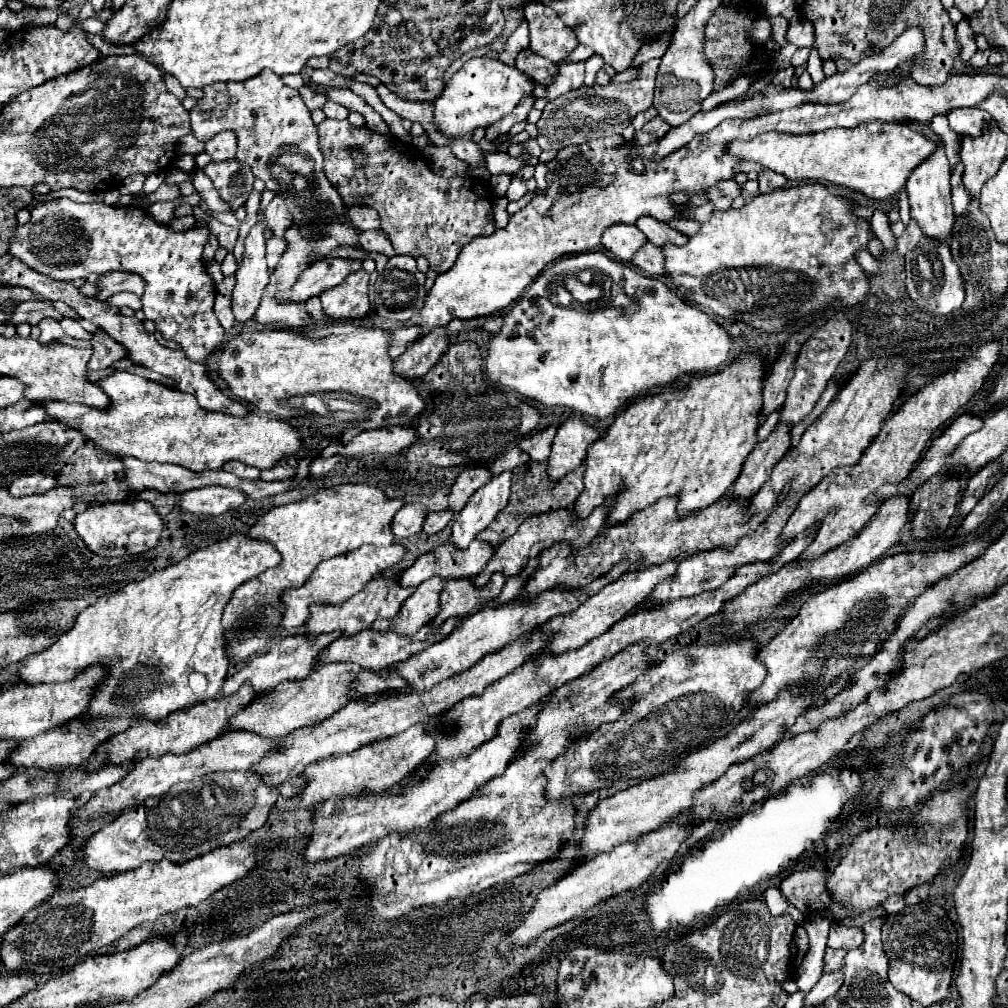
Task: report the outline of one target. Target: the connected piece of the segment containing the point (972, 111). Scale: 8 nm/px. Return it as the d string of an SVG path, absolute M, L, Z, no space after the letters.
M961 107L947 115L949 127L959 135L979 137L991 125L991 115L979 107Z

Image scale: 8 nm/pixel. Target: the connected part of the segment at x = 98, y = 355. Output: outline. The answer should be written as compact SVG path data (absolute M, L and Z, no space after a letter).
M97 329L93 333L91 343L93 343L93 357L87 365L91 371L111 367L115 361L127 357L127 349L121 343L117 343L113 337L109 337L103 329Z

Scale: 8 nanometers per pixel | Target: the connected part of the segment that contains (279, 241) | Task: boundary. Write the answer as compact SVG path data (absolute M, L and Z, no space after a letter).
M271 237L267 241L267 265L269 265L269 269L275 269L283 249L285 249L285 239L283 237Z

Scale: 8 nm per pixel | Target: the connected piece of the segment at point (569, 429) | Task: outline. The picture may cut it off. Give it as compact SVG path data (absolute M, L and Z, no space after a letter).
M567 419L555 435L551 455L547 461L547 477L551 483L557 483L567 473L575 471L583 459L587 445L599 439L599 433L583 423L581 419Z

